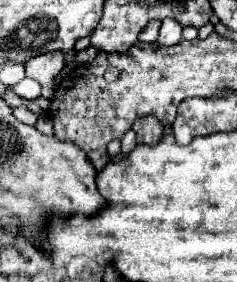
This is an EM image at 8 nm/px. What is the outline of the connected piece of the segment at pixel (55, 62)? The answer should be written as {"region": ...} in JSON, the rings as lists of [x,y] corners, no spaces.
{"region":[[[50,52],[46,56],[36,56],[34,60],[26,62],[26,76],[34,78],[42,86],[42,96],[50,98],[56,90],[54,78],[64,68],[64,52]]]}

